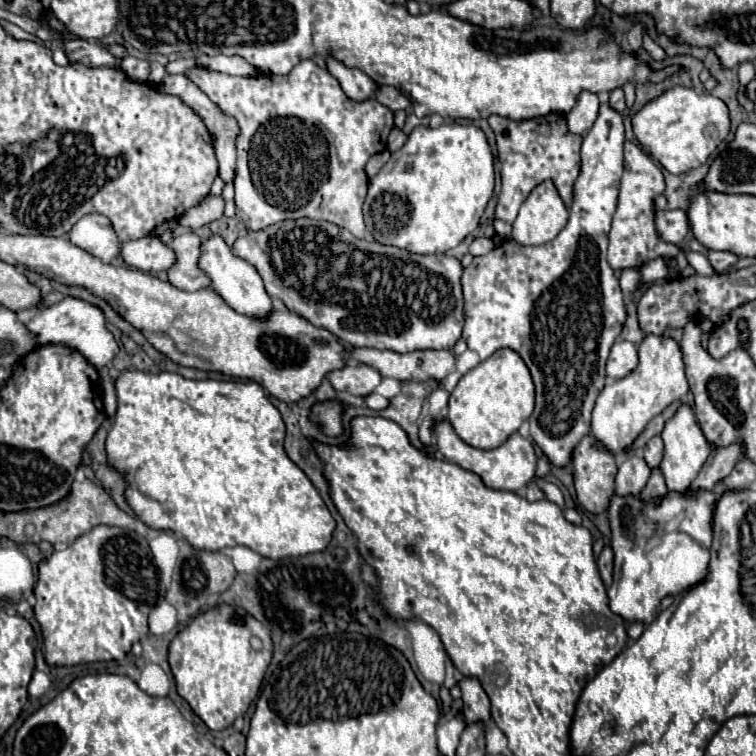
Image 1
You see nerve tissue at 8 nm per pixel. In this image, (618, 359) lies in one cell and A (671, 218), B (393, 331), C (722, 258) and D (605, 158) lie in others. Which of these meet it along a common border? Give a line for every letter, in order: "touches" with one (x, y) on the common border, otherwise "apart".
A: apart
B: apart
C: apart
D: touches (608, 357)

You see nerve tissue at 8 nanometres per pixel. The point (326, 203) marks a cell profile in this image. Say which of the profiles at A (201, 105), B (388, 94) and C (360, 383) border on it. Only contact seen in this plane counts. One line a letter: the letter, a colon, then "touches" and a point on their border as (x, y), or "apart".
A: touches (222, 112)
B: touches (383, 105)
C: apart

